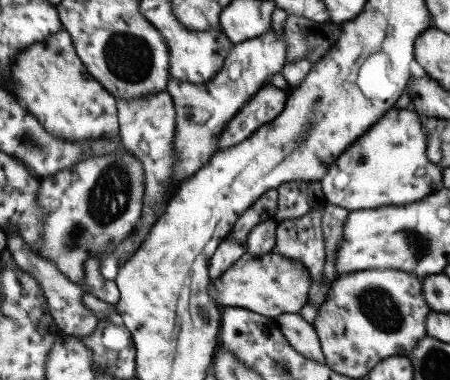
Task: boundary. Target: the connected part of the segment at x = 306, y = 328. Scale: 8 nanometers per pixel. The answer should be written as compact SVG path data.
M282 314L275 318L282 336L298 354L306 358L323 362L323 354L313 326L304 322L300 314Z

